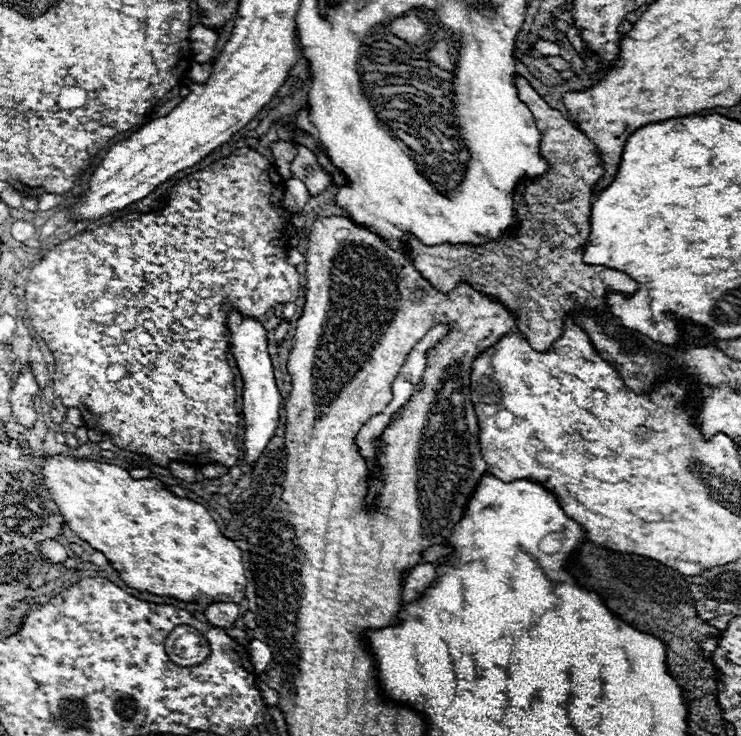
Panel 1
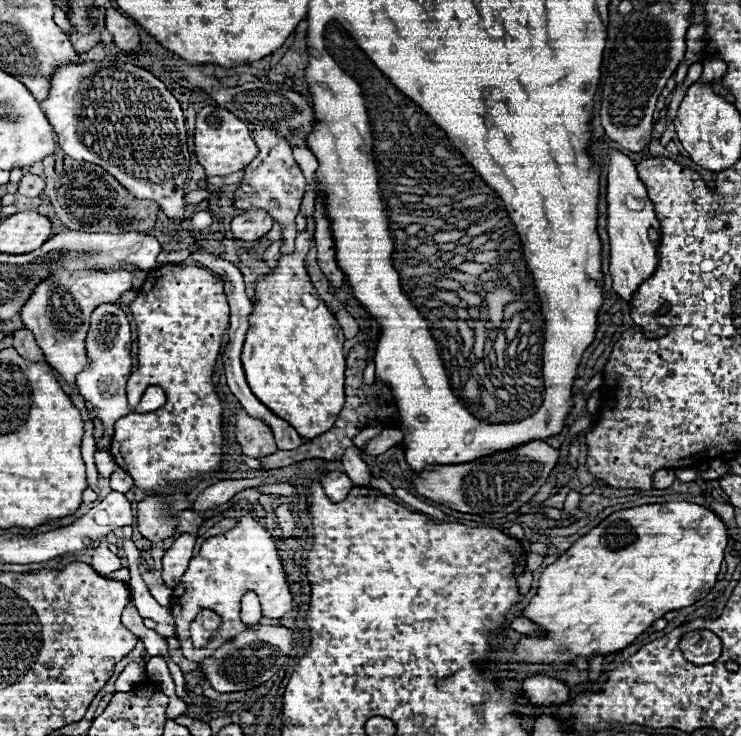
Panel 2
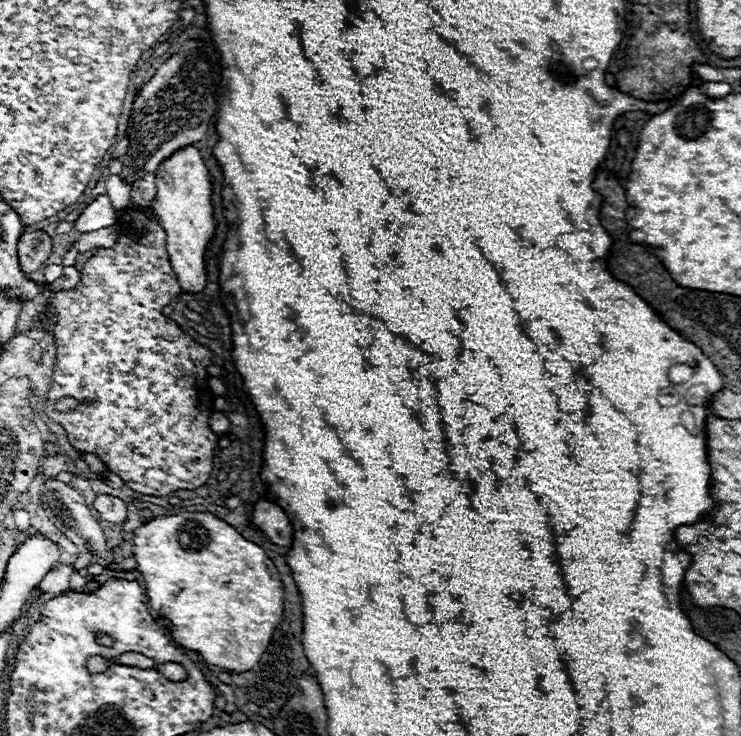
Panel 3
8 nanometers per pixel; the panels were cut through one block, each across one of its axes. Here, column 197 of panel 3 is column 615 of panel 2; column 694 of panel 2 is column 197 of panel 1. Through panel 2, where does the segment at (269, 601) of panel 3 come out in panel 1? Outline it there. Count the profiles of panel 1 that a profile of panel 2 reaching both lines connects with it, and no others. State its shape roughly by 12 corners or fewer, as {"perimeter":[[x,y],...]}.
{"perimeter":[[46,456],[68,528],[130,588],[238,604],[242,552],[156,478]]}

